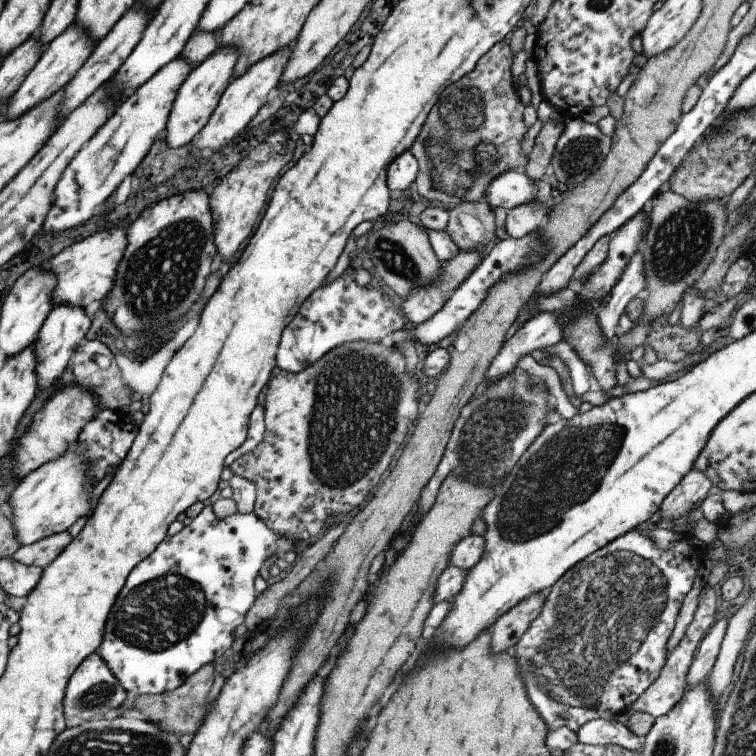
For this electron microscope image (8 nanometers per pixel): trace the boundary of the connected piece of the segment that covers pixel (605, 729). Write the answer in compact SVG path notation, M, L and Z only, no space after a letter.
M593 719L575 730L576 742L584 745L617 745L630 751L637 751L641 738L636 737L626 725L615 720Z

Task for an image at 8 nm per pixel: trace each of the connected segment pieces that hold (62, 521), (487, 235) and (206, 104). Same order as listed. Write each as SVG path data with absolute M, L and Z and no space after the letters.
M73 445L63 456L42 464L19 480L4 504L11 513L11 521L7 520L6 526L13 526L20 547L62 533L77 518L92 513L89 510L89 495L95 485L90 484L86 468L86 462L74 452Z
M483 200L461 201L449 209L445 232L461 250L479 251L495 241L494 214Z
M218 46L204 61L196 64L189 71L187 78L177 90L165 128L161 134L168 144L168 148L174 149L189 144L190 140L203 128L223 91L232 80L234 66L239 55L240 52L235 47Z

